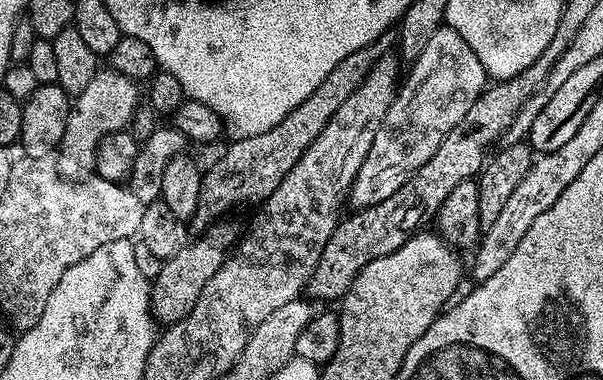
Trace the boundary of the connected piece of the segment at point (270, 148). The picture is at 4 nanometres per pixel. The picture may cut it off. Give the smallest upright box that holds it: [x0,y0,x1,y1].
[190,33,394,232]

